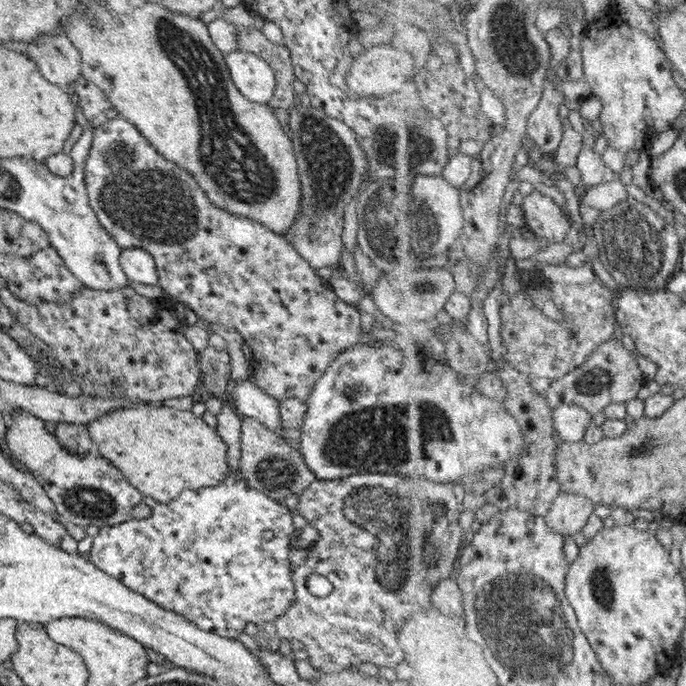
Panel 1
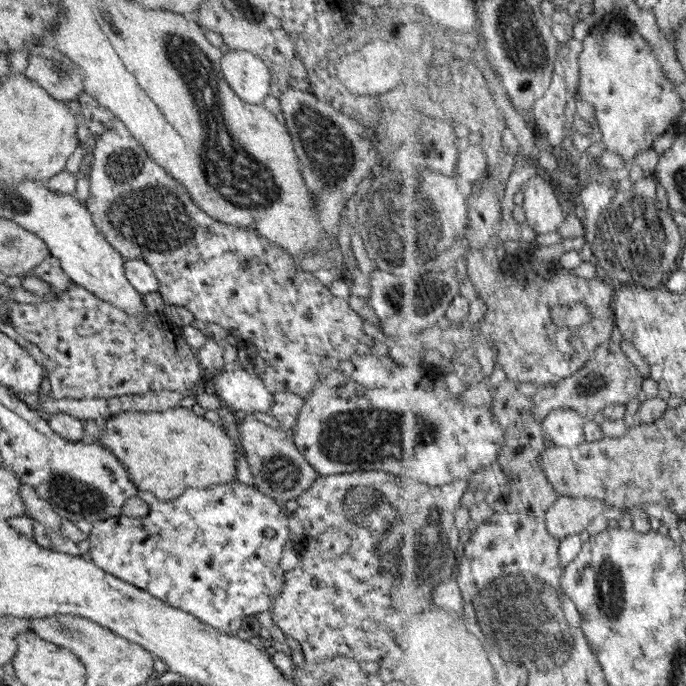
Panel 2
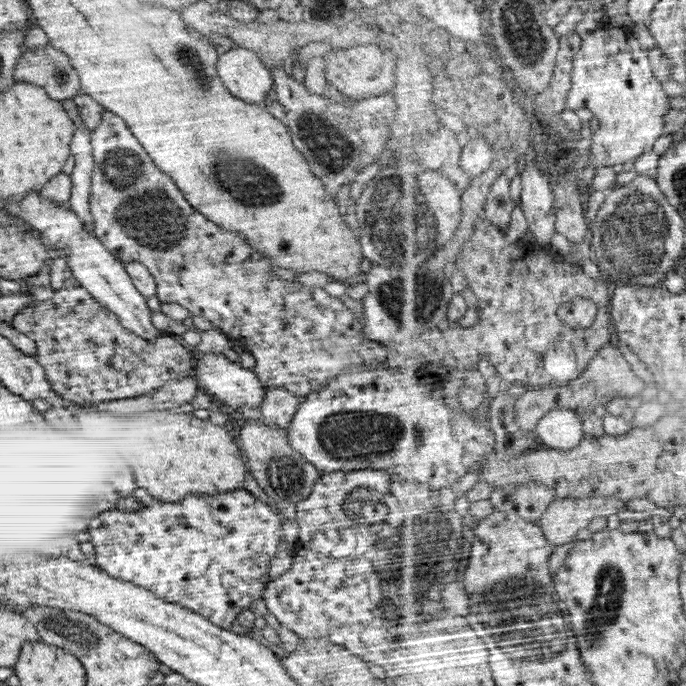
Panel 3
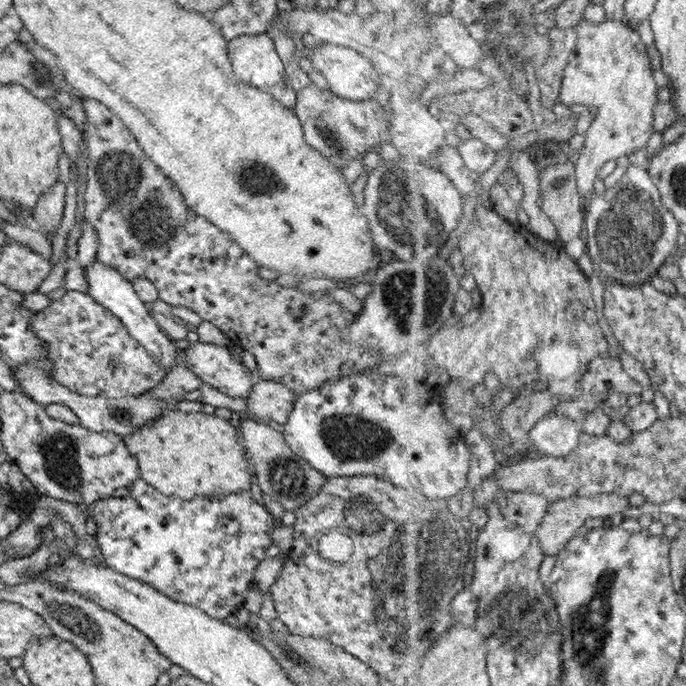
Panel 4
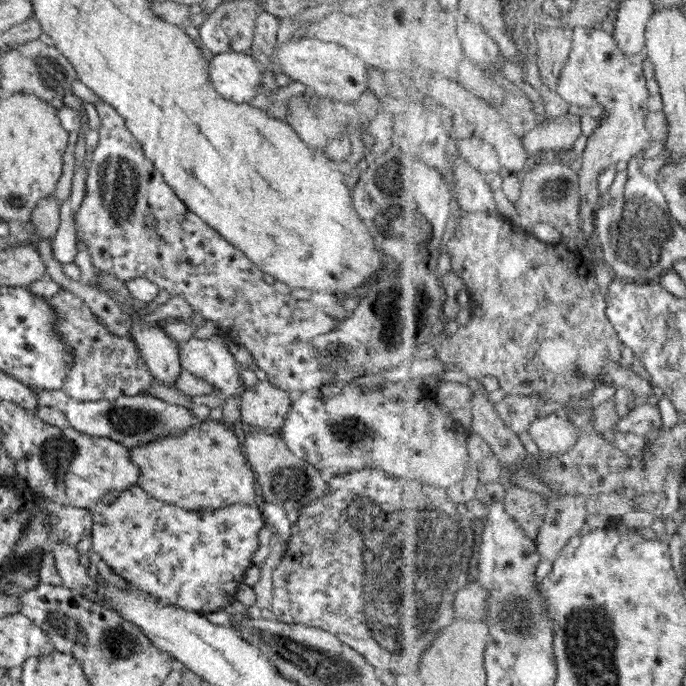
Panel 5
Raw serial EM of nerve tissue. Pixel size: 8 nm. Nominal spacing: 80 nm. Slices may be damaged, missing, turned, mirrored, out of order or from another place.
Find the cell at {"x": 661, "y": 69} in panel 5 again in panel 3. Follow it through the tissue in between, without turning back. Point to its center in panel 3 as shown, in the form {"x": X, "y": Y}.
{"x": 672, "y": 24}

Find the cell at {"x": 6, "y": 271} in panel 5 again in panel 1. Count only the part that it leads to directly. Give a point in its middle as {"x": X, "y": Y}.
{"x": 7, "y": 233}

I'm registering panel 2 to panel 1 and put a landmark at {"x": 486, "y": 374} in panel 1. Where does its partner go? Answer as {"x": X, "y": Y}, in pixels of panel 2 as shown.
{"x": 484, "y": 379}

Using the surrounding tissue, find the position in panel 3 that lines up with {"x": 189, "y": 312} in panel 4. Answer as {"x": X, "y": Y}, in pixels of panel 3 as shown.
{"x": 191, "y": 311}

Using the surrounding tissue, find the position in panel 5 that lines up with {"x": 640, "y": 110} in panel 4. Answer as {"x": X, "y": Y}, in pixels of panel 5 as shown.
{"x": 640, "y": 118}

